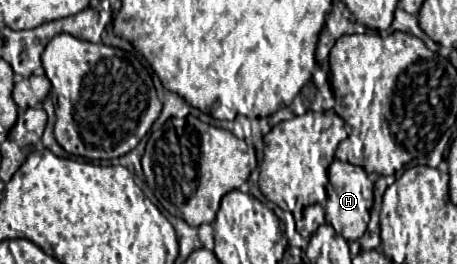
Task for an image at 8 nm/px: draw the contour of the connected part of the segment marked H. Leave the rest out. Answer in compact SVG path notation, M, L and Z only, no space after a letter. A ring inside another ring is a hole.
M334 160L328 168L329 183L327 185L327 202L325 209L326 223L330 224L338 234L348 242L358 240L368 226L370 208L372 208L372 182L368 180L362 166L354 166L350 162Z

